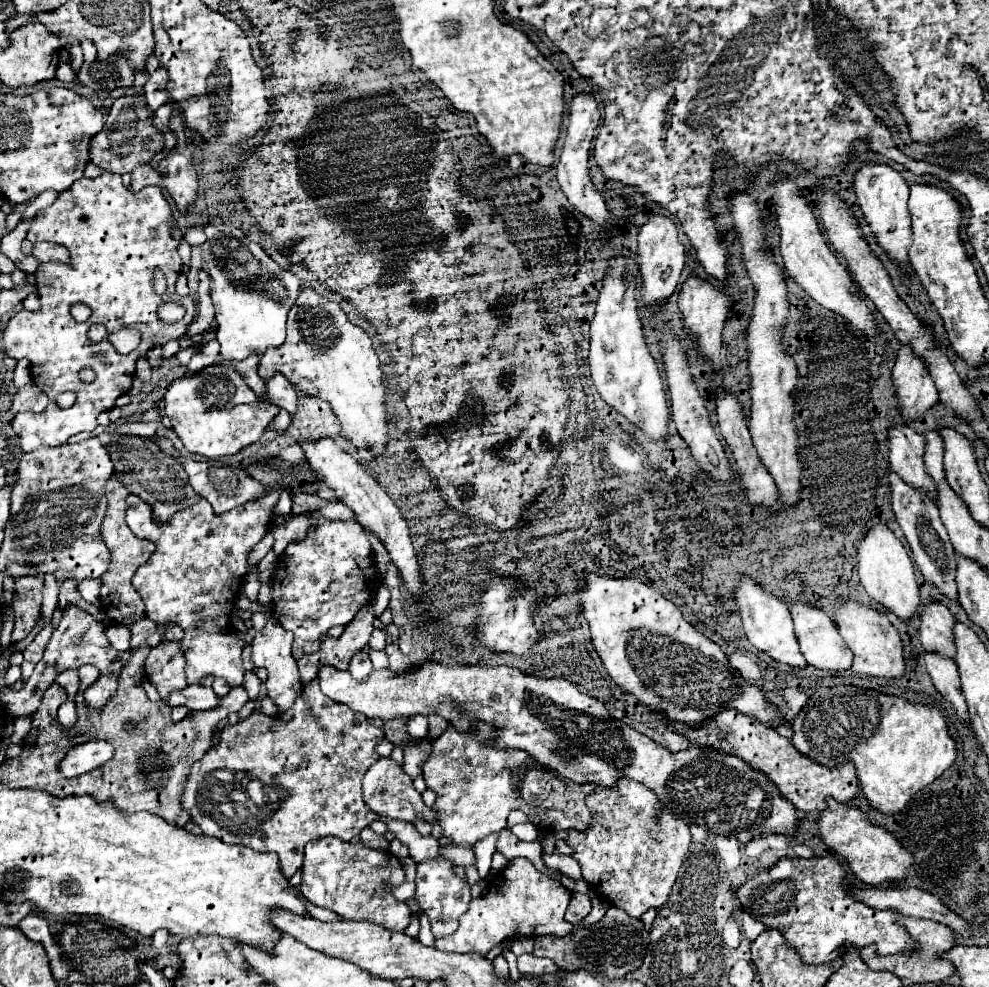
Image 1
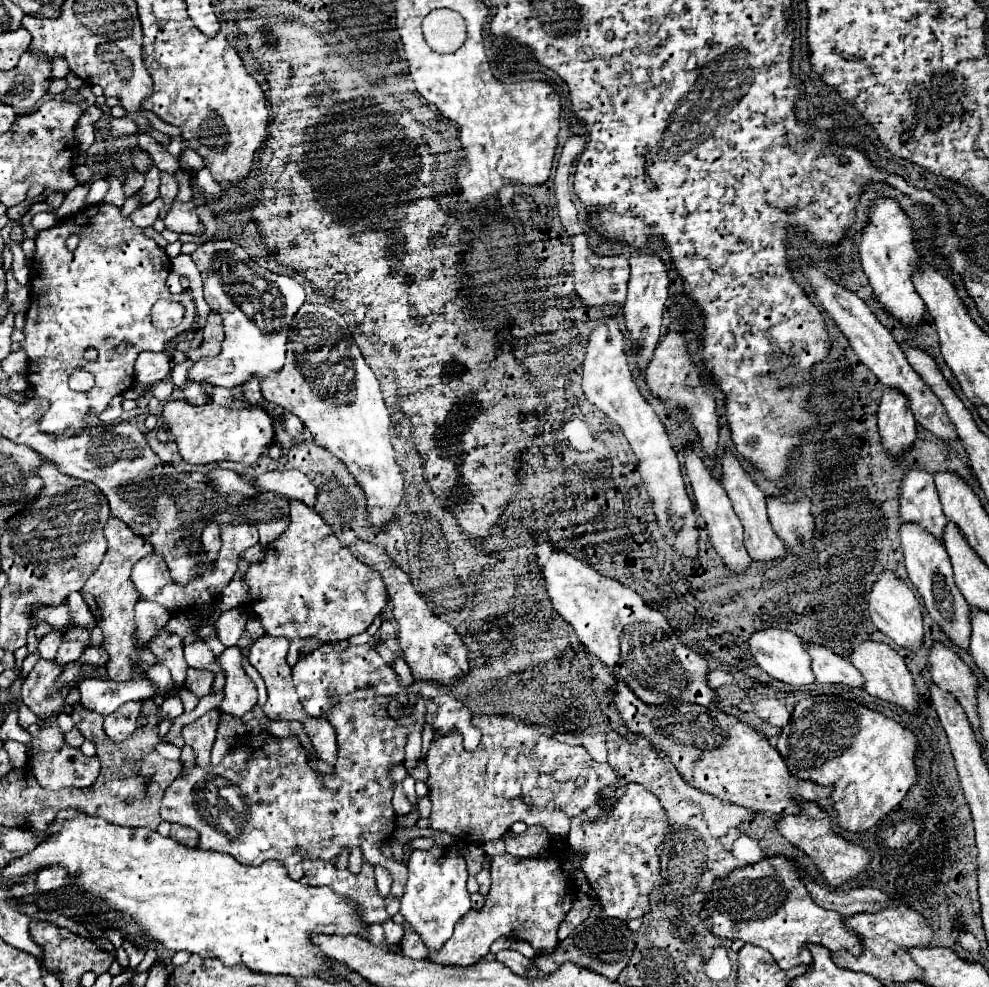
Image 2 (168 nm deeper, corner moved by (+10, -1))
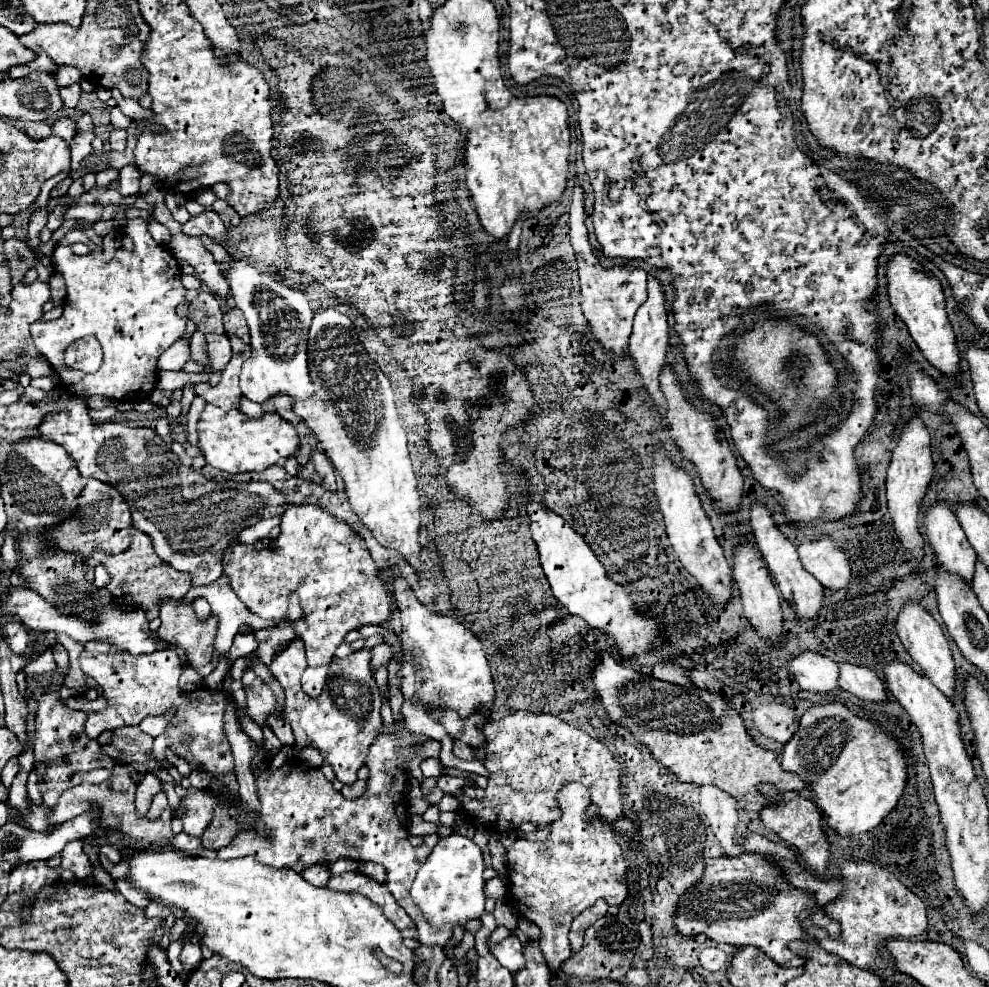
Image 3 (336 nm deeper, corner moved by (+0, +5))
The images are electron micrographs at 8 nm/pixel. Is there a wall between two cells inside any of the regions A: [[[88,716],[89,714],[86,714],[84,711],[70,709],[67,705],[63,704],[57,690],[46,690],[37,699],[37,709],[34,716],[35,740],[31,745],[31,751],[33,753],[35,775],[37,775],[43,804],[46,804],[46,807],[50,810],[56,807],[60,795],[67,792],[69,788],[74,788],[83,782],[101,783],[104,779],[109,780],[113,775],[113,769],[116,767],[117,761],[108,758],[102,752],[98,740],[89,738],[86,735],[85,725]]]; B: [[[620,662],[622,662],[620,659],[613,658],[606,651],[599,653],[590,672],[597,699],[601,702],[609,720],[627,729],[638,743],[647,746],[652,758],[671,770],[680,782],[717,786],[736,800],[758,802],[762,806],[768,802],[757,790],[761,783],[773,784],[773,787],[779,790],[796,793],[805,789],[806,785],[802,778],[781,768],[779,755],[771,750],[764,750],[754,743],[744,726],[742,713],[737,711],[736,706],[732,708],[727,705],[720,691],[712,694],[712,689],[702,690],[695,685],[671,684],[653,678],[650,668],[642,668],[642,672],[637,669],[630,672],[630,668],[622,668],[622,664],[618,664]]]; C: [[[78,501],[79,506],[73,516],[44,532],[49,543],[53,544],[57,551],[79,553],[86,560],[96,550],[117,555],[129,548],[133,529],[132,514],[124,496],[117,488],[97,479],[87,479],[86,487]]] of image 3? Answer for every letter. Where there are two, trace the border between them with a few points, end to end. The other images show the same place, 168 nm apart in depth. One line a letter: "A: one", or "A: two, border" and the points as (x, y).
A: one
B: one
C: one

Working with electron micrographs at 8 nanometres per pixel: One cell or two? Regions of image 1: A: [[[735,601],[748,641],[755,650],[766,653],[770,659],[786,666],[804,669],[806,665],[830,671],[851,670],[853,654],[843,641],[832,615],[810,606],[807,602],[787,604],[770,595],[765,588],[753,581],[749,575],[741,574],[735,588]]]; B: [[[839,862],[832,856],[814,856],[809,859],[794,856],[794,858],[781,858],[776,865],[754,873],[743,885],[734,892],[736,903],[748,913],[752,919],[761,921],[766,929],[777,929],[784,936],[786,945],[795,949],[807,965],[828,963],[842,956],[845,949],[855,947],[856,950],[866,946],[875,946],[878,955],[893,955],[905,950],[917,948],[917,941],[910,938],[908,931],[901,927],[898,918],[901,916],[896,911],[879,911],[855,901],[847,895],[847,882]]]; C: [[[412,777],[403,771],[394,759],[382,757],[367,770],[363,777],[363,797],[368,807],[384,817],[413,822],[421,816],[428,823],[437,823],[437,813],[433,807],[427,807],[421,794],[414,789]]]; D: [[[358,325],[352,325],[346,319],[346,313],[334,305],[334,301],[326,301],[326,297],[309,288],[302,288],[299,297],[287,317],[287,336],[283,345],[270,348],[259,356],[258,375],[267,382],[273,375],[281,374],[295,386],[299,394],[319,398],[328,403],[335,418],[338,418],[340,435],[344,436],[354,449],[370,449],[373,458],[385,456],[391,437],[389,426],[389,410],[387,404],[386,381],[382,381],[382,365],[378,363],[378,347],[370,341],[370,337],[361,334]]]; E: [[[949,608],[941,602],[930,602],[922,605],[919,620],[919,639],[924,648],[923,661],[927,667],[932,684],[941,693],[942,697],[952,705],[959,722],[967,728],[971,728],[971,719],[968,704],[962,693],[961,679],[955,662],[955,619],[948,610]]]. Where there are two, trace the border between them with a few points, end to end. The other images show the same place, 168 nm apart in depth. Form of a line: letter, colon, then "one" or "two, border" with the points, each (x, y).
A: two, border (787, 604), (799, 649), (808, 664)
B: one
C: one
D: one
E: two, border (925, 652), (938, 652), (954, 660)

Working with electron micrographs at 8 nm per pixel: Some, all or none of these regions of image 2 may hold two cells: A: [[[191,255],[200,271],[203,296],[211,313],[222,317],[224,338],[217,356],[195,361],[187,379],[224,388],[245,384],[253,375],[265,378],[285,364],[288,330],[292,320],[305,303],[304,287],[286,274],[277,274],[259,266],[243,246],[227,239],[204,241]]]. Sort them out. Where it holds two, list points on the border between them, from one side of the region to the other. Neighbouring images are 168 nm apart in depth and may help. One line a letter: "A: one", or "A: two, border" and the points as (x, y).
A: one

